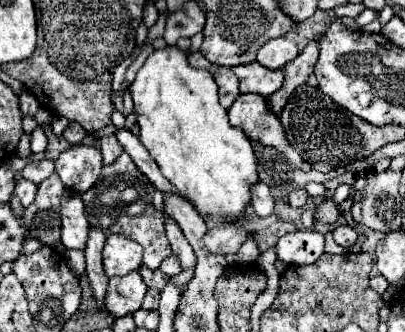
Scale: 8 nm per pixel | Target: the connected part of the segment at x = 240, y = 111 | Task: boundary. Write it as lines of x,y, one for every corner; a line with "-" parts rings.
238,95
238,99
228,109
230,123
240,127
252,141
260,141
262,145
276,147
282,151
290,163
302,167
302,157
294,151
294,147
286,141
284,127
280,119
270,111
268,101
262,95

